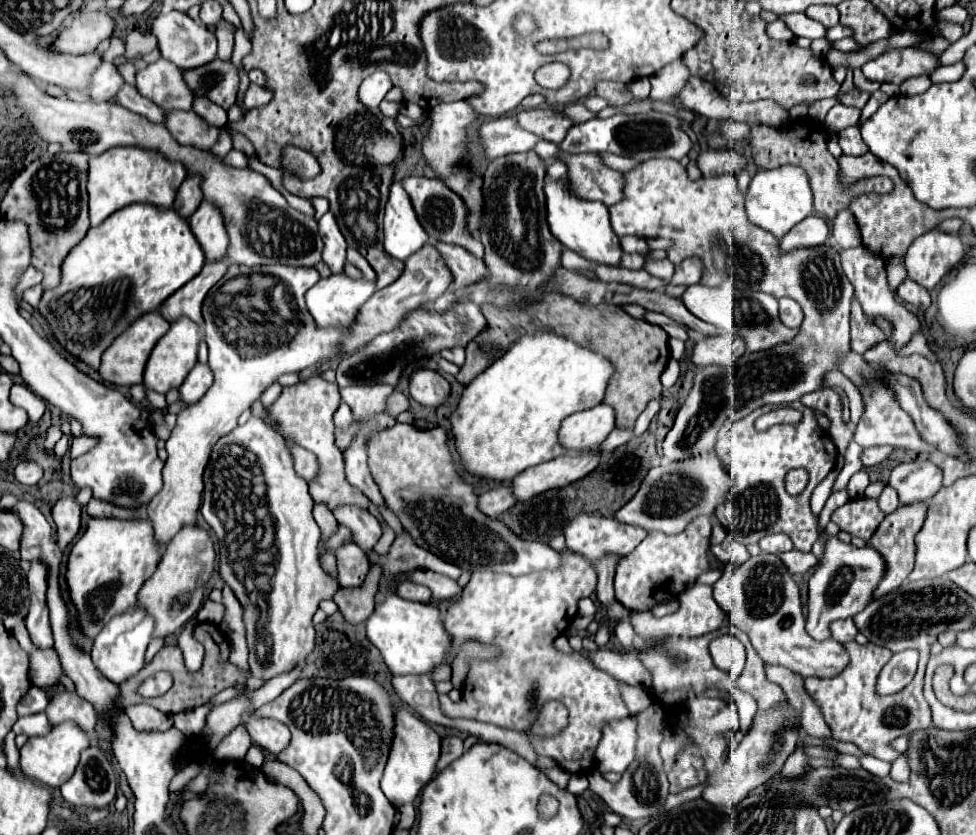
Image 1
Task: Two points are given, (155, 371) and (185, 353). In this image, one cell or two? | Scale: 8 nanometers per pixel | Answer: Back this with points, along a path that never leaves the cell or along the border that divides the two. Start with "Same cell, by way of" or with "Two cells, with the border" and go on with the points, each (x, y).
Same cell, by way of (172, 367)

